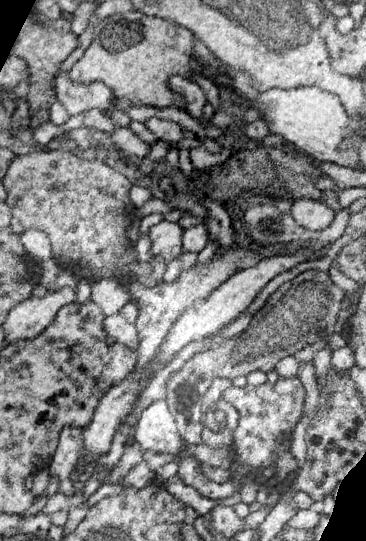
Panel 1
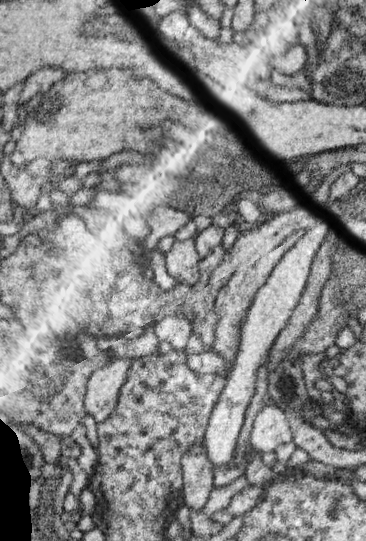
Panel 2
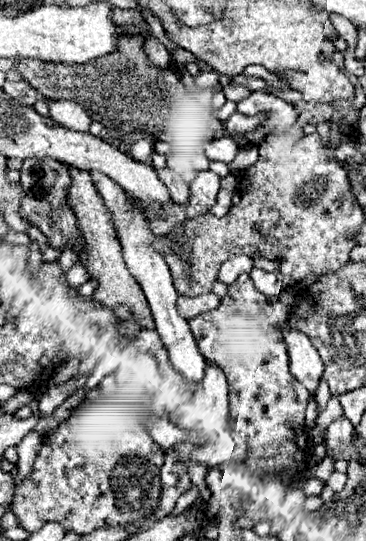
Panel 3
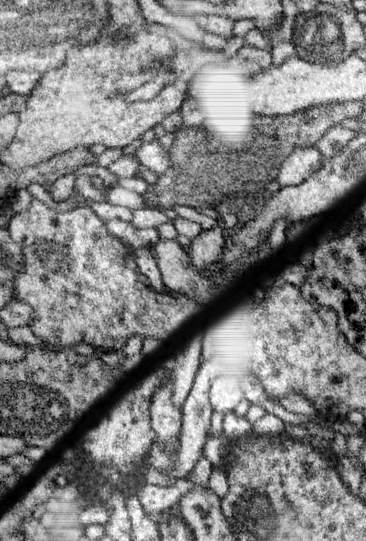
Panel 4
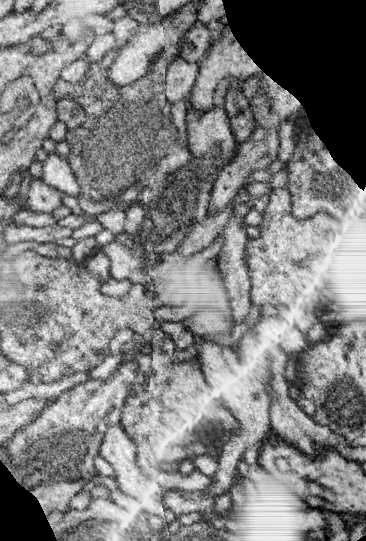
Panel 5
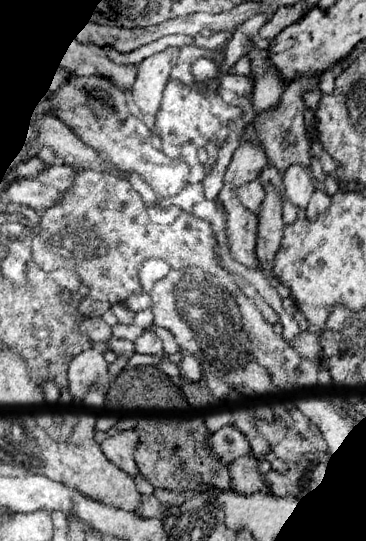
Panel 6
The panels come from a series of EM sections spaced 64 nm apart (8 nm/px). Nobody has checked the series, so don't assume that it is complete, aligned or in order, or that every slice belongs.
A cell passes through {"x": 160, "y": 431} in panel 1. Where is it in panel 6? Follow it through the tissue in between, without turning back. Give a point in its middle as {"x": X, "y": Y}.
{"x": 300, "y": 186}

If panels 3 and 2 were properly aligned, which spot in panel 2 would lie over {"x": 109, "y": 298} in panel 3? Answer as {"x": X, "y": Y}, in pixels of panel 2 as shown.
{"x": 305, "y": 355}

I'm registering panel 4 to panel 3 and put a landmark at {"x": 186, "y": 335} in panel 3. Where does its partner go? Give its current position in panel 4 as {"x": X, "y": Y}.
{"x": 176, "y": 367}

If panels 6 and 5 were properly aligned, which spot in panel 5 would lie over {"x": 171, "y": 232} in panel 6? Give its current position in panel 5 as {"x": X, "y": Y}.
{"x": 138, "y": 319}

